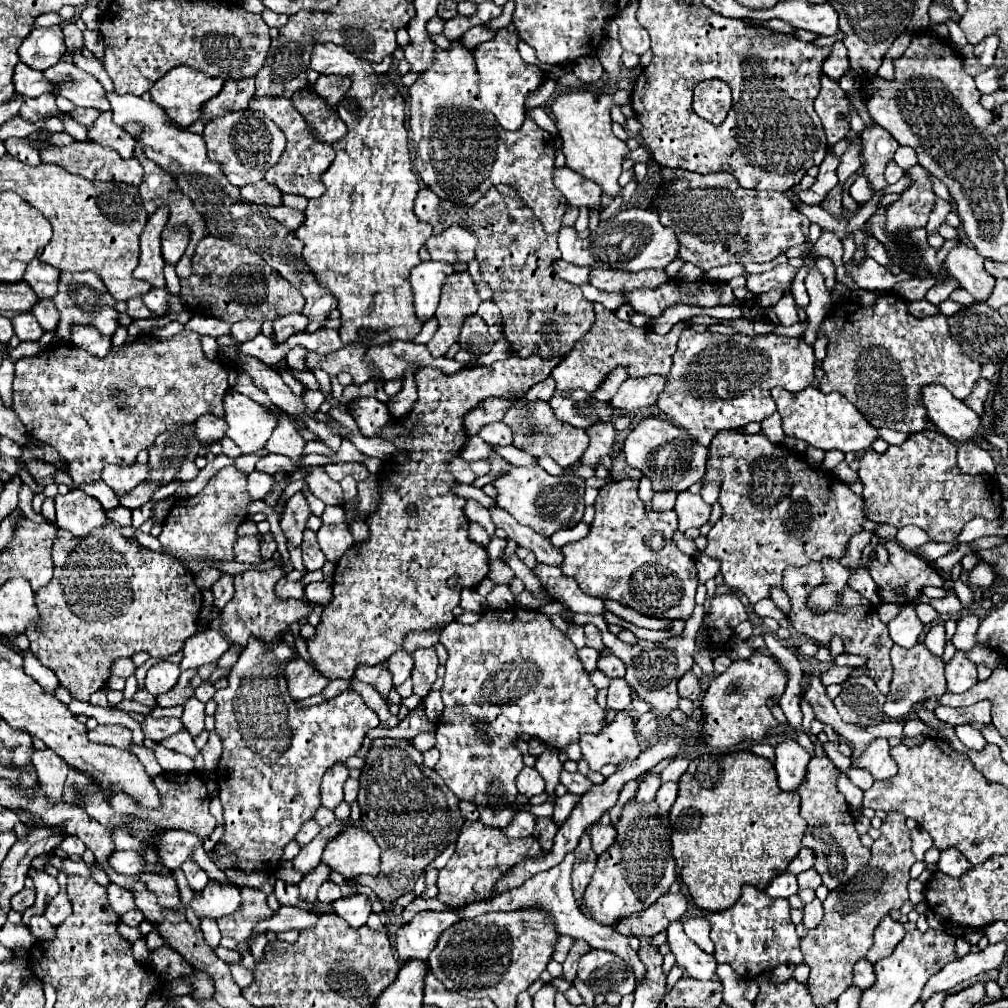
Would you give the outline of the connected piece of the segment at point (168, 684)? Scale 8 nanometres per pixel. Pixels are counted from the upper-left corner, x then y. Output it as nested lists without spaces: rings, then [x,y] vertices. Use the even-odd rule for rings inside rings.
[[[161,661],[157,665],[153,665],[149,671],[147,671],[147,679],[145,679],[145,689],[149,693],[153,693],[155,697],[161,695],[161,693],[167,693],[179,679],[181,675],[181,669],[177,663],[171,663],[171,661]]]

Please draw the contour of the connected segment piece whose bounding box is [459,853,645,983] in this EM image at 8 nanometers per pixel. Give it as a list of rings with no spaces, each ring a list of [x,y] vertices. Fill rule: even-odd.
[[[567,853],[565,859],[555,865],[553,869],[545,871],[545,873],[539,873],[535,877],[531,877],[531,881],[525,881],[523,885],[519,885],[519,889],[507,889],[499,895],[495,895],[493,899],[489,901],[481,901],[481,903],[471,903],[467,907],[463,907],[459,913],[463,919],[473,919],[481,913],[491,913],[491,911],[515,911],[515,909],[547,909],[547,913],[551,913],[551,917],[555,917],[555,931],[559,935],[569,935],[573,939],[583,939],[587,941],[593,949],[605,949],[605,951],[611,951],[619,957],[623,957],[627,963],[631,963],[633,971],[635,971],[635,977],[637,977],[637,983],[645,977],[645,967],[643,963],[639,961],[637,953],[629,947],[627,943],[627,937],[623,937],[621,933],[617,933],[613,927],[607,929],[607,925],[599,925],[597,921],[591,921],[587,917],[583,917],[583,913],[577,909],[577,903],[575,903],[575,897],[573,897],[573,889],[571,889],[571,867],[573,867],[573,853]]]

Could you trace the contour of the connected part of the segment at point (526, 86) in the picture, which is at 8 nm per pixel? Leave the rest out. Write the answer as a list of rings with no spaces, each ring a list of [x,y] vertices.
[[[499,29],[497,37],[491,41],[485,41],[475,49],[475,61],[477,61],[477,73],[479,73],[479,99],[483,105],[497,117],[499,125],[507,131],[515,131],[523,125],[525,117],[525,99],[531,91],[535,91],[547,75],[537,67],[529,65],[521,59],[517,43],[519,43],[517,33],[509,33],[507,29]]]

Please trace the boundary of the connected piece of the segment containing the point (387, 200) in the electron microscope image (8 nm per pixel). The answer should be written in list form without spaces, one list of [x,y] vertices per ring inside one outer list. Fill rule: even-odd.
[[[333,43],[315,45],[313,57],[311,57],[311,69],[315,69],[317,73],[337,71],[339,75],[347,75],[351,79],[351,89],[343,95],[341,103],[337,105],[337,113],[347,123],[349,131],[343,139],[333,143],[337,157],[331,163],[331,167],[323,173],[323,183],[327,191],[323,197],[309,201],[309,207],[305,209],[305,223],[295,231],[295,235],[305,243],[303,259],[313,269],[317,281],[329,287],[339,301],[339,311],[343,321],[343,327],[339,329],[339,333],[343,343],[361,341],[361,343],[377,345],[393,339],[413,341],[421,331],[421,323],[413,309],[409,273],[415,265],[421,263],[419,249],[433,235],[433,227],[421,221],[413,211],[413,203],[419,191],[419,181],[411,169],[409,141],[407,141],[407,129],[405,129],[405,101],[387,75],[375,73],[371,63],[357,59],[355,55],[351,55],[339,45],[333,45]],[[345,103],[355,103],[357,107],[353,111],[347,111]],[[369,327],[375,329],[377,335],[371,339],[363,339],[359,335],[359,329],[369,329]]]

